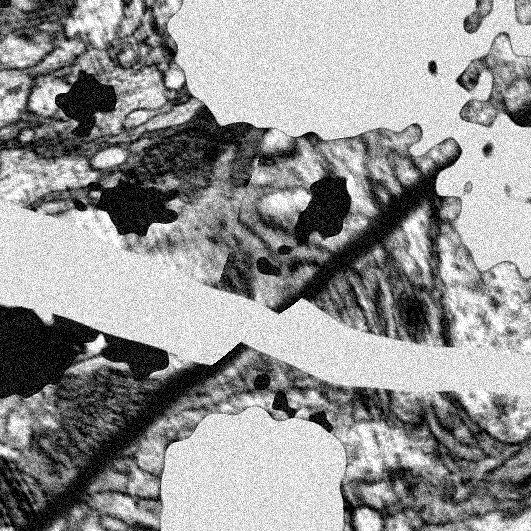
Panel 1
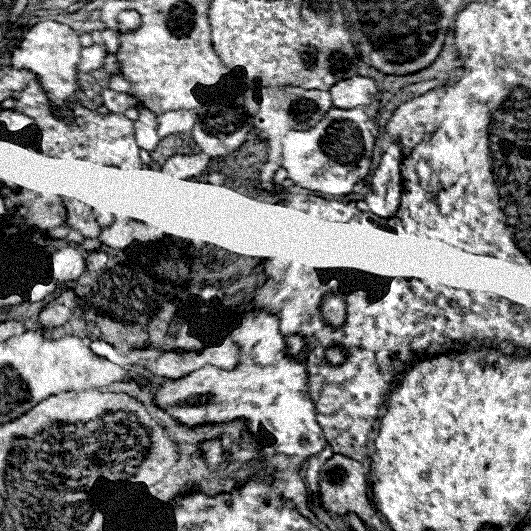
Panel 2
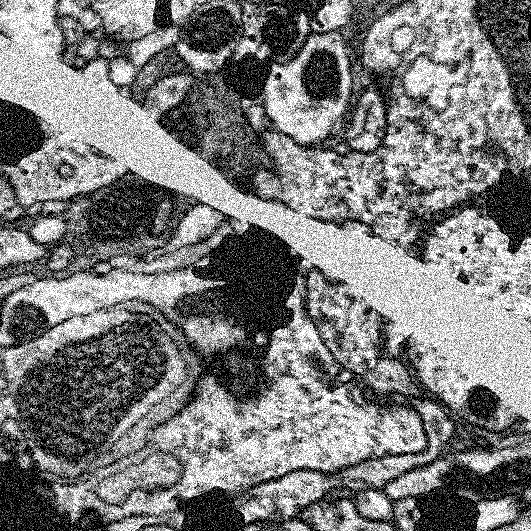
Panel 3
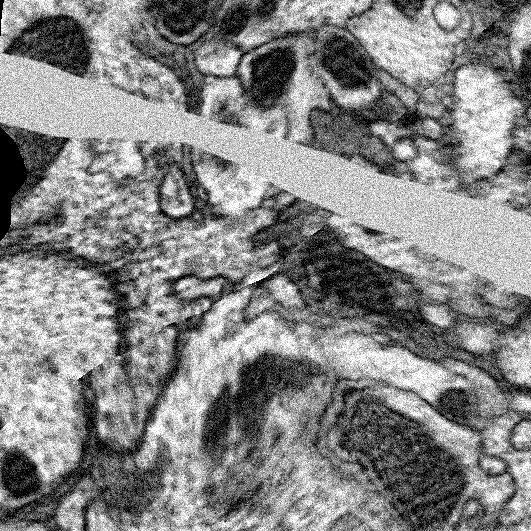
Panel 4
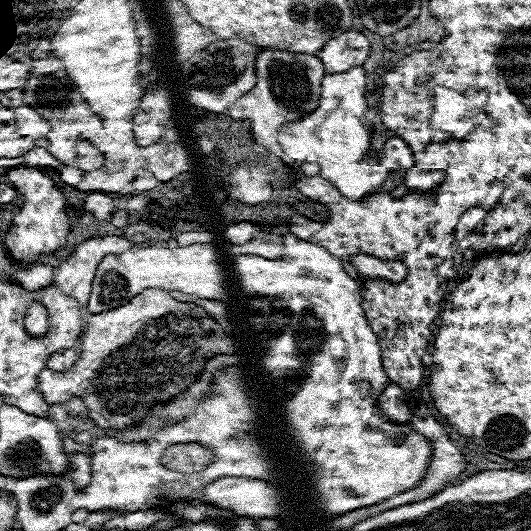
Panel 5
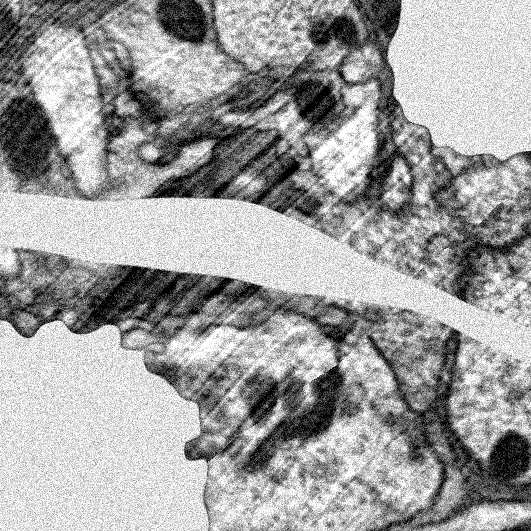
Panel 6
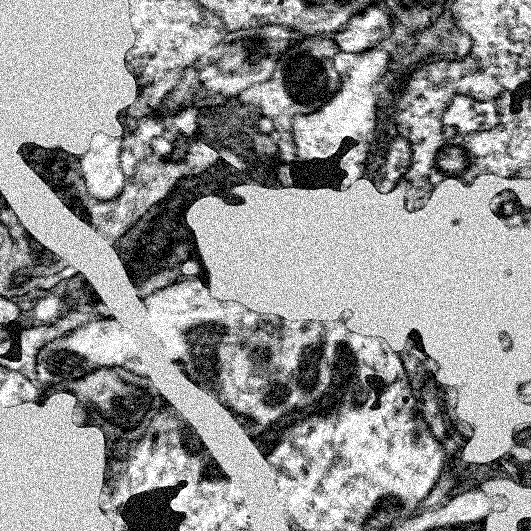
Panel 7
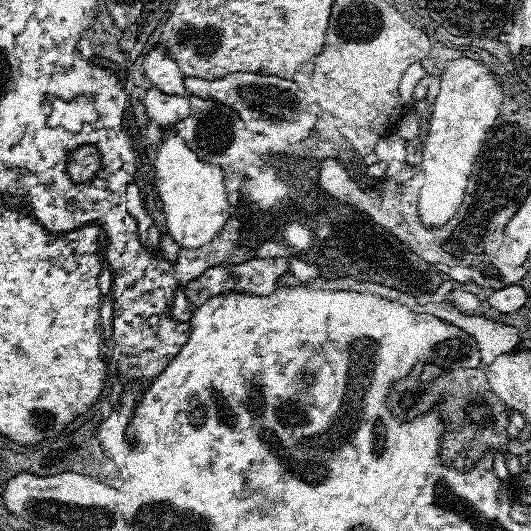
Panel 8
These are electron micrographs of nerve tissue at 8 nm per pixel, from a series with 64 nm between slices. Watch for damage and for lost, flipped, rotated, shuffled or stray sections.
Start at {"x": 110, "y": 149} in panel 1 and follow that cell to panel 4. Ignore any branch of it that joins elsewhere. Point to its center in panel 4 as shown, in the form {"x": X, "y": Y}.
{"x": 435, "y": 315}

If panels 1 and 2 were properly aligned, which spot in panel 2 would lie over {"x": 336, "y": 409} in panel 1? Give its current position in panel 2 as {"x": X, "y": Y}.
{"x": 261, "y": 519}

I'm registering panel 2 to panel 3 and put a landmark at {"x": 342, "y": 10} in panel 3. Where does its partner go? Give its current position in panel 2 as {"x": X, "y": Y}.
{"x": 366, "y": 89}

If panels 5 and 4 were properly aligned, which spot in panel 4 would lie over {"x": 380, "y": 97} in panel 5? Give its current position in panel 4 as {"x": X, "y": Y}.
{"x": 189, "y": 103}

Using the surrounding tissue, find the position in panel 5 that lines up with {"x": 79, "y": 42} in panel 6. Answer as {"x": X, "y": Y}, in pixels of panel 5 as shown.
{"x": 121, "y": 9}

